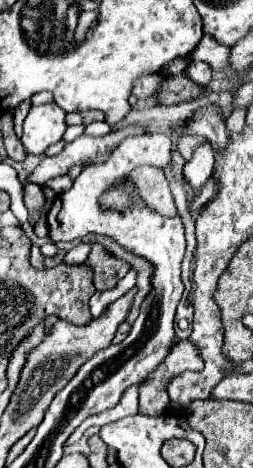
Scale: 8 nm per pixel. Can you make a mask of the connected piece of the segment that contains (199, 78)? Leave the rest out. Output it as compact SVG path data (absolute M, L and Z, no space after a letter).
M190 61L190 65L186 67L184 71L196 85L202 85L206 87L208 81L210 81L210 65L208 63L202 63L202 61Z

